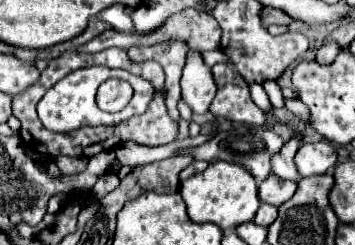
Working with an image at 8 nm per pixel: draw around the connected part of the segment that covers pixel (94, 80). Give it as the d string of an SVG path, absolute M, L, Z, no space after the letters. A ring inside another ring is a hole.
M82 67L78 71L74 71L72 75L66 75L64 79L60 79L38 103L38 117L42 121L42 125L50 131L58 131L58 133L66 133L66 131L72 131L72 129L80 129L84 125L114 125L114 123L120 123L120 121L126 121L134 115L140 115L148 109L148 103L152 99L152 85L148 85L146 79L142 77L136 77L128 71L122 71L122 69L108 69L108 67ZM106 79L124 79L124 81L130 81L130 85L134 87L134 97L132 101L128 103L128 107L124 111L118 111L118 113L106 113L101 111L96 104L96 92L98 91L98 85L102 85L102 81Z

